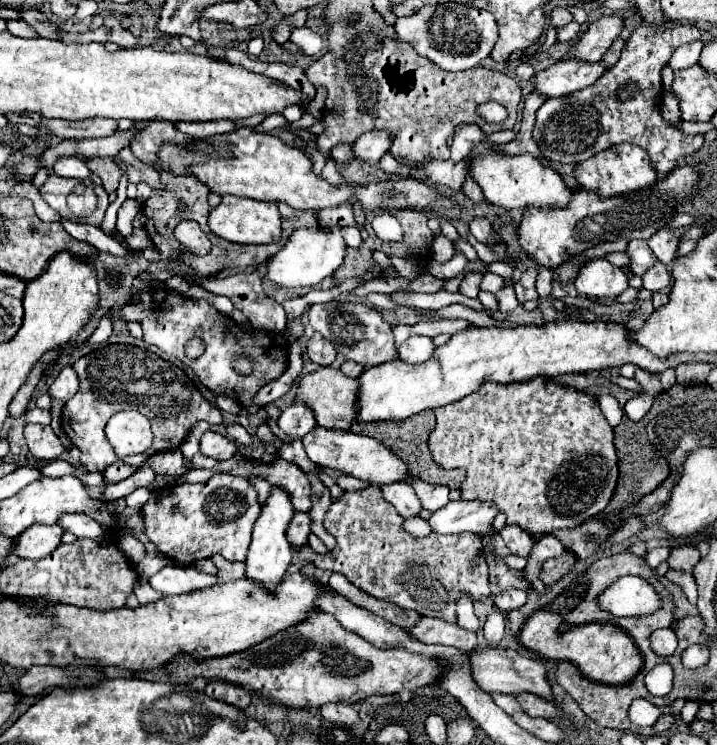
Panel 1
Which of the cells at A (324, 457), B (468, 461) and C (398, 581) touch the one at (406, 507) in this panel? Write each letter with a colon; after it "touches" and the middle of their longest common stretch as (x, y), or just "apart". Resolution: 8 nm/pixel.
A: touches (391, 482)
B: apart
C: touches (390, 503)

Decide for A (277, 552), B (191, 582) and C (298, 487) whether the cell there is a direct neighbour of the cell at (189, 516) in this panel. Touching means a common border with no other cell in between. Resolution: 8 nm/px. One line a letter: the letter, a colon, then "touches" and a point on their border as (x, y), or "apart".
A: touches (251, 534)
B: touches (180, 563)
C: touches (237, 475)

